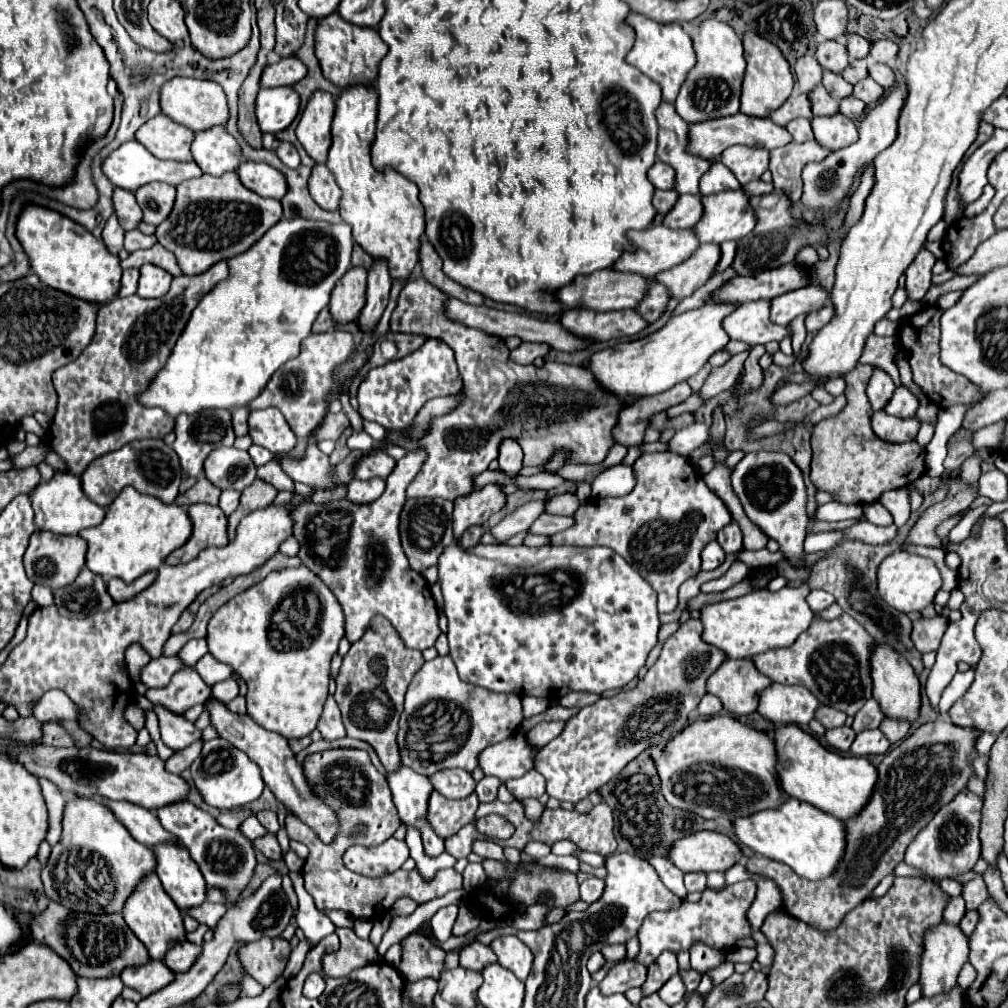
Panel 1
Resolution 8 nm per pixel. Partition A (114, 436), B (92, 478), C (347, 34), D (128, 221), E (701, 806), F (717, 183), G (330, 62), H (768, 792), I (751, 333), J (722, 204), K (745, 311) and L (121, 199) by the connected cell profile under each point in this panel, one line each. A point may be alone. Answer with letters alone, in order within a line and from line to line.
A
B
C G
D L
E H
F
I K
J

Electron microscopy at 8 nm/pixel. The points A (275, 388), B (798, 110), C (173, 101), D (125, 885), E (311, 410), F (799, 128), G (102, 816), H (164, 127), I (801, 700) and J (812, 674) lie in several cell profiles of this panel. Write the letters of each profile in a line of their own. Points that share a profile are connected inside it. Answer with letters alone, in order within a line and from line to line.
A E
B
C
D G
F
H
I
J

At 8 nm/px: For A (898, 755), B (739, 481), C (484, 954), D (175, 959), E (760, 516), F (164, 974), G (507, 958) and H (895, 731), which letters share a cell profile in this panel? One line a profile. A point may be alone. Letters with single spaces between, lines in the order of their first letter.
A
B E
C
D
F
G
H

